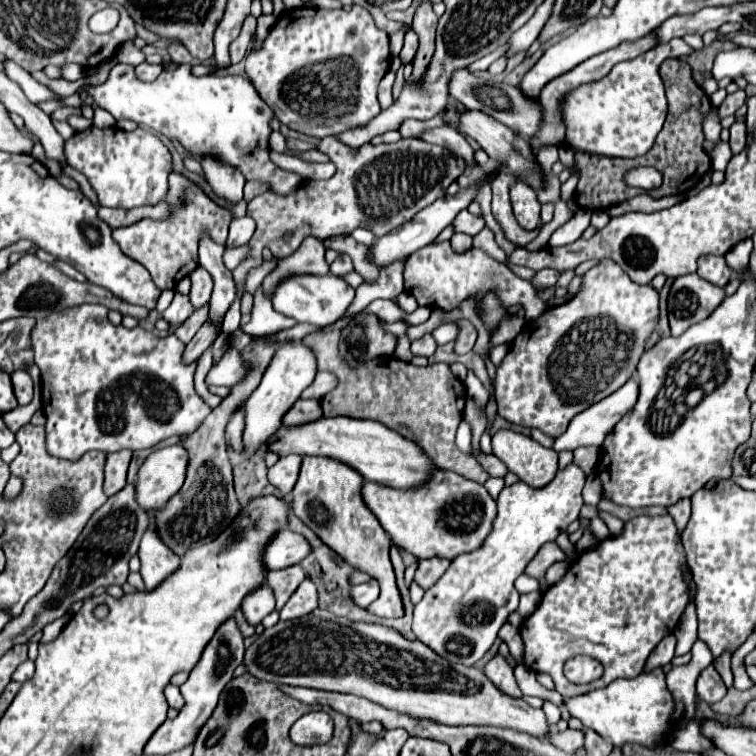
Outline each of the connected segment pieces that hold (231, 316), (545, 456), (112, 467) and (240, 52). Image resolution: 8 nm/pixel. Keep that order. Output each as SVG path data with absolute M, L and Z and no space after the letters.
M241 295L237 297L237 301L229 307L229 313L225 315L225 321L223 321L223 333L225 333L225 335L231 335L233 331L239 329L239 319L241 319L239 303L241 303Z
M503 429L493 435L493 455L529 487L541 489L557 473L557 453L527 435Z
M123 449L123 451L107 455L105 485L103 485L107 497L119 493L125 487L125 475L127 475L129 461L131 461L131 451L129 449Z
M249 17L241 29L241 35L231 43L229 53L231 53L231 63L239 63L247 55L247 49L253 43L253 33L255 33L255 17Z

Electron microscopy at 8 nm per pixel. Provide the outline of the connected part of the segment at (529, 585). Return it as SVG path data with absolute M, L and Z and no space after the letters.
M521 575L517 581L515 581L515 589L519 593L531 593L531 591L539 591L539 583L537 579L529 577L529 575Z

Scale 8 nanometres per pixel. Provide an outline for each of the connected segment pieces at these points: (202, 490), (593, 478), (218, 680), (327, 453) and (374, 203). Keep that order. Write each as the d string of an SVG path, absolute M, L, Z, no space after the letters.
M265 335L255 337L255 341L251 345L241 349L239 351L241 359L249 365L247 375L237 385L233 385L229 389L229 395L223 397L221 405L215 407L209 413L209 417L205 417L205 421L191 435L187 435L181 441L181 445L189 453L185 483L179 489L179 493L169 499L165 509L161 509L161 513L159 511L155 513L155 531L159 533L161 541L177 555L185 555L185 551L191 549L193 545L205 545L205 543L217 539L219 533L225 531L227 525L241 513L241 505L233 491L233 475L231 475L233 471L231 471L231 463L229 463L229 455L227 455L225 427L229 423L229 417L237 409L243 409L249 395L259 387L259 381L271 361L271 357L275 355L275 349L277 349L277 343L265 341Z
M589 475L587 477L587 483L583 487L583 501L587 505L597 507L599 505L599 499L601 499L601 483L597 481L597 475Z
M229 617L213 635L213 639L209 641L209 645L205 647L199 663L193 667L193 671L189 673L189 679L182 684L180 692L185 700L185 707L183 707L177 717L173 721L165 721L155 733L153 737L149 739L149 743L145 745L145 753L171 753L171 751L177 751L185 745L189 745L189 741L195 739L197 731L205 725L205 721L211 717L215 705L217 705L217 699L219 699L219 693L223 691L223 687L231 681L233 677L233 671L235 667L243 661L243 653L245 653L245 647L243 647L243 635L237 627L237 621L235 617Z
M321 417L297 427L281 425L257 449L259 457L265 457L267 453L277 453L279 457L285 457L291 453L301 457L305 455L329 457L349 465L367 481L383 483L397 489L419 485L421 481L425 481L425 473L429 469L435 469L429 457L425 457L425 453L421 453L409 439L393 433L391 429L385 429L385 425L377 421L357 421L349 417Z
M323 137L319 143L319 151L325 153L337 167L337 173L327 181L306 180L295 189L293 201L291 195L277 195L273 191L265 191L249 201L249 217L257 221L257 229L253 237L249 239L249 257L241 261L241 265L235 269L235 281L237 285L243 285L245 275L249 269L262 265L263 247L269 247L273 255L277 257L289 257L293 251L299 249L299 245L307 237L315 239L327 239L333 235L349 235L357 227L369 227L377 235L385 235L393 231L395 227L407 223L413 219L423 207L431 205L435 199L445 195L445 189L459 179L459 175L465 171L467 163L465 159L457 155L449 155L445 147L429 145L417 139L399 139L397 143L381 143L381 145L363 145L361 149L349 149L347 145L339 145L335 137Z

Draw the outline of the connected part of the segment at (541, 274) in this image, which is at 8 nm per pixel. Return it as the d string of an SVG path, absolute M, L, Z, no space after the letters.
M541 269L541 271L537 271L537 273L533 275L531 285L533 285L535 289L547 289L547 287L553 287L553 285L555 285L557 277L559 277L559 273L557 273L555 269Z

